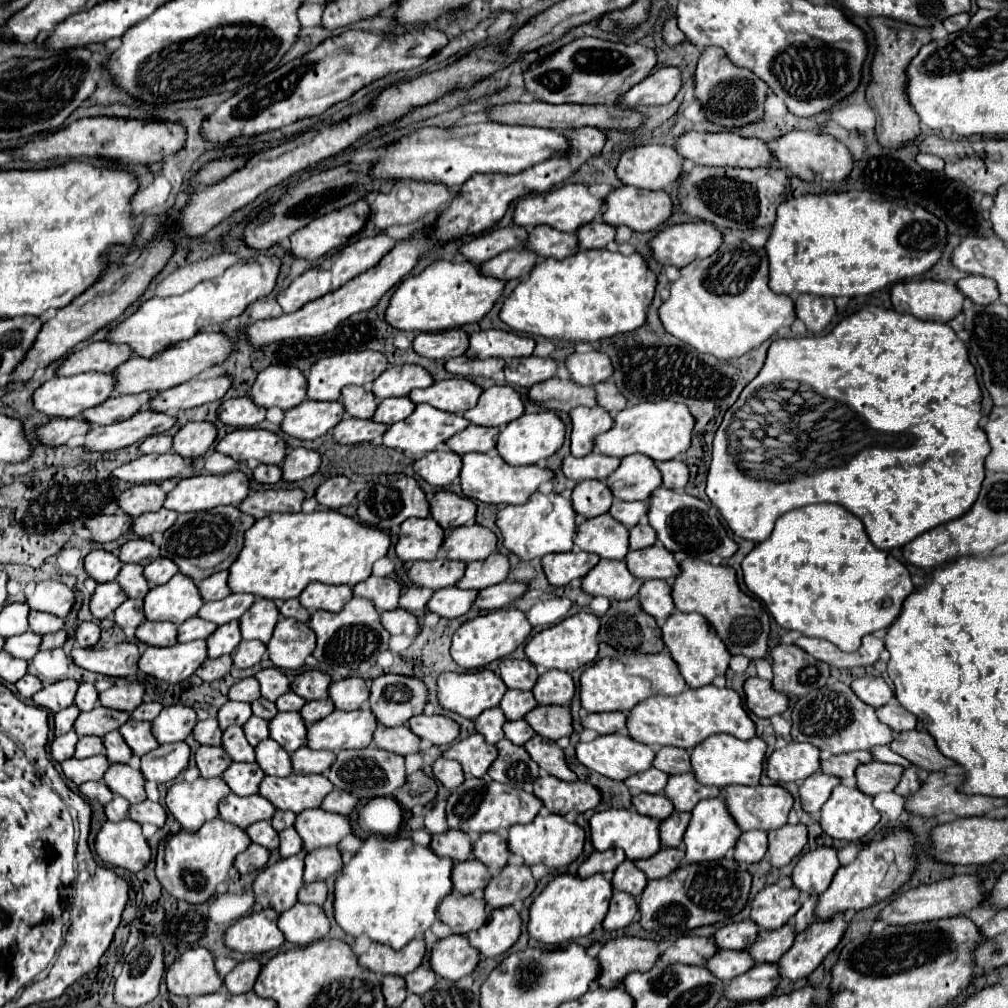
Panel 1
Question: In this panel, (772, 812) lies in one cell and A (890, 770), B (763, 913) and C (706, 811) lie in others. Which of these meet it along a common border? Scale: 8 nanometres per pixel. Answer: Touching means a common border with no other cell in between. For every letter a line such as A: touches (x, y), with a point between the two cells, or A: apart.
A: apart
B: apart
C: touches (732, 816)

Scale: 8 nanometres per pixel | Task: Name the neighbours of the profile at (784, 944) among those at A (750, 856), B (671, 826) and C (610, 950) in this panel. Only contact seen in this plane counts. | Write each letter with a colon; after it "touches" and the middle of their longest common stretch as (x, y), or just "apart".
A: apart
B: apart
C: apart

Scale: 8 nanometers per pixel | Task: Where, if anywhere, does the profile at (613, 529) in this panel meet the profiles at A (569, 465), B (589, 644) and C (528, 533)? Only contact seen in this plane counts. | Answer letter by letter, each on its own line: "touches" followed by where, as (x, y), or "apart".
A: apart
B: apart
C: touches (574, 537)

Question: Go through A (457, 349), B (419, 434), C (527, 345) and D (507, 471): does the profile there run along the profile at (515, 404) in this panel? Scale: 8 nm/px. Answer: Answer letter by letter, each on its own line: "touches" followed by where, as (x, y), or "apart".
A: apart
B: touches (467, 418)
C: apart
D: apart

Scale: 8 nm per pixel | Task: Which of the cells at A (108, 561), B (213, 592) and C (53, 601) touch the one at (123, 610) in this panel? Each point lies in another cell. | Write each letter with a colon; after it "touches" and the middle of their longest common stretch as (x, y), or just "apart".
A: apart
B: apart
C: apart

